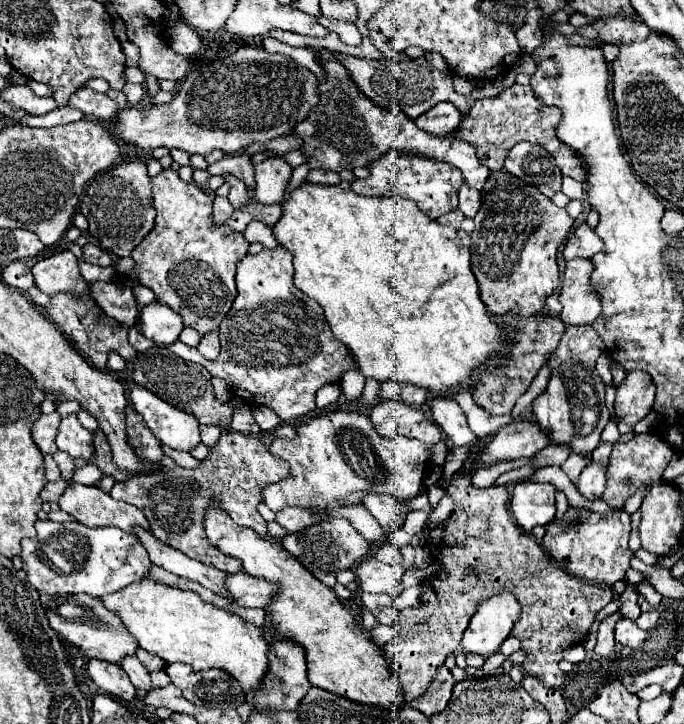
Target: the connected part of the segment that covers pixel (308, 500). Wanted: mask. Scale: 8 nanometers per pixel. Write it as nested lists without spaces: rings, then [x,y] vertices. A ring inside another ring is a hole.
[[[336,411],[314,417],[298,427],[298,435],[290,441],[274,439],[268,451],[290,465],[290,477],[262,489],[262,501],[272,509],[284,507],[310,509],[318,521],[330,521],[324,511],[342,505],[360,505],[368,493],[386,493],[408,503],[422,491],[424,469],[430,459],[430,445],[418,445],[408,437],[380,437],[366,415]]]

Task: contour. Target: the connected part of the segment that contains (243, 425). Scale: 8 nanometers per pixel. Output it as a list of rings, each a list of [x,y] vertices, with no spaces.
[[[240,407],[240,409],[236,409],[230,427],[232,427],[234,431],[246,433],[246,435],[258,435],[258,433],[260,433],[260,427],[256,425],[256,421],[254,421],[254,417],[252,417],[250,407]]]

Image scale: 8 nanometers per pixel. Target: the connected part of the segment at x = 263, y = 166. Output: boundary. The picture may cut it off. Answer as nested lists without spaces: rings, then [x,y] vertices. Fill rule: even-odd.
[[[270,157],[258,163],[254,199],[262,205],[280,203],[284,197],[284,187],[290,179],[290,173],[292,173],[292,167],[280,157]]]

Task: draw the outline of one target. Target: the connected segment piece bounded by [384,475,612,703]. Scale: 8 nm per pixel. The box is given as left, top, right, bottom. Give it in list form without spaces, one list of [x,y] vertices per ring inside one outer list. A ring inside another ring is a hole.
[[[468,475],[454,477],[446,481],[446,493],[454,499],[454,515],[448,517],[444,523],[440,523],[432,531],[424,531],[426,543],[430,547],[432,557],[442,565],[442,571],[428,575],[422,579],[422,599],[420,599],[420,609],[404,609],[400,611],[396,619],[396,629],[398,635],[384,647],[386,659],[390,661],[390,667],[402,681],[404,689],[404,701],[412,703],[414,699],[422,697],[430,683],[436,677],[438,667],[444,663],[444,659],[454,653],[460,647],[462,633],[474,615],[476,607],[486,601],[486,597],[494,597],[498,593],[512,593],[518,603],[522,605],[520,617],[514,623],[512,635],[520,639],[522,649],[526,651],[526,661],[522,669],[540,679],[546,687],[560,687],[566,679],[566,673],[558,669],[558,661],[562,659],[562,649],[582,643],[588,635],[588,629],[596,617],[596,613],[606,607],[612,601],[612,591],[606,585],[590,585],[588,581],[570,577],[566,571],[562,571],[550,557],[546,557],[546,551],[532,539],[530,533],[522,533],[518,525],[514,525],[514,519],[508,513],[508,491],[506,487],[488,487],[488,489],[478,489],[472,487]],[[426,621],[428,629],[420,633],[412,633],[414,623]]]

